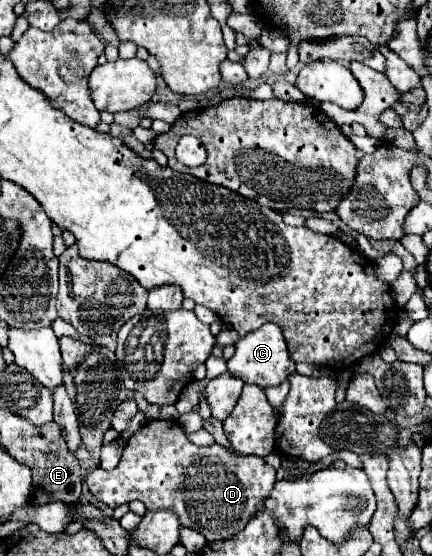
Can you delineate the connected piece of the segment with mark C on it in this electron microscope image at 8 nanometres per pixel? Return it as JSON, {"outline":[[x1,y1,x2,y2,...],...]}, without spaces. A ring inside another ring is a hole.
{"outline":[[265,323,261,329,241,337,235,343,235,355,227,361,227,371,243,383,255,383,261,389,267,389,271,385,281,385,289,375,293,375,295,363,287,353,281,329,275,323]]}

